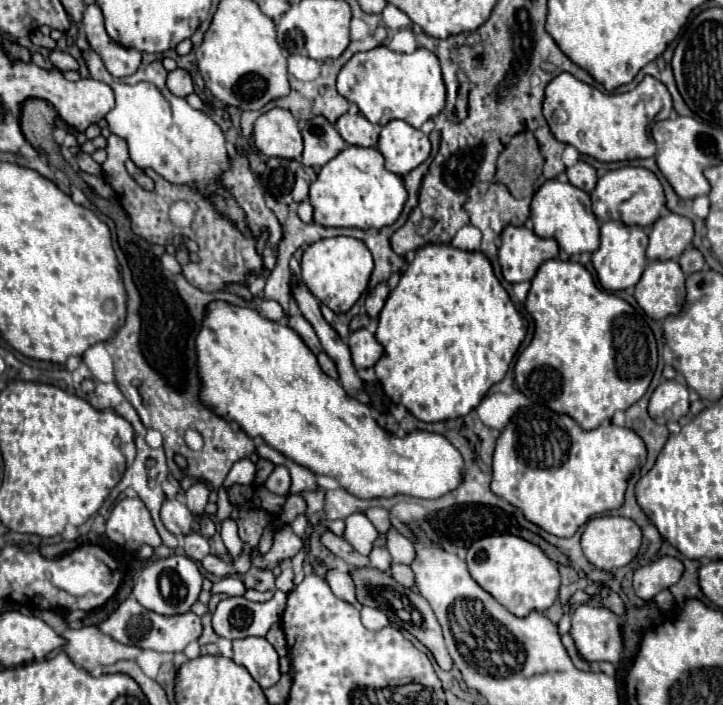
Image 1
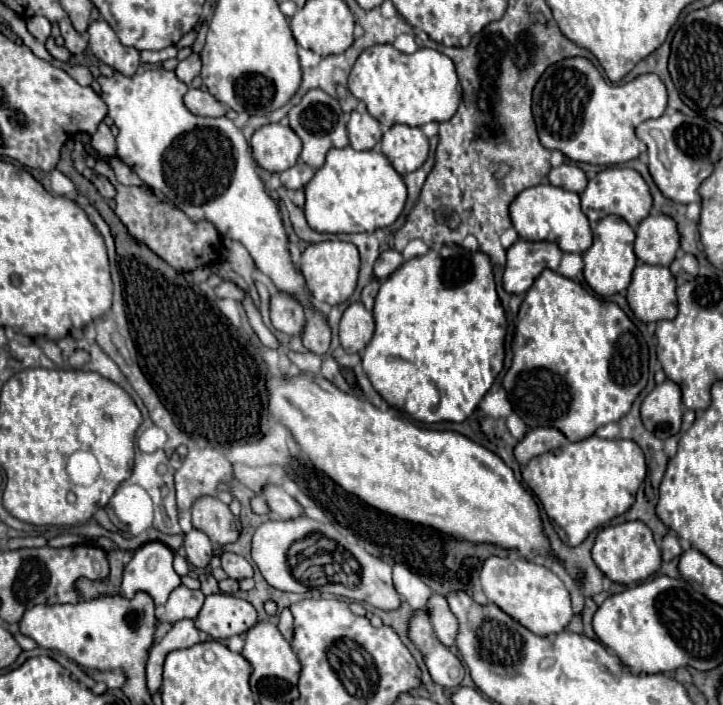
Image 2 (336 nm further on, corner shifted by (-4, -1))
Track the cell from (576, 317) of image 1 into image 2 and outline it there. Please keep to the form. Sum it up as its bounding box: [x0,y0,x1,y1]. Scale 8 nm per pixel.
[503,269,649,441]

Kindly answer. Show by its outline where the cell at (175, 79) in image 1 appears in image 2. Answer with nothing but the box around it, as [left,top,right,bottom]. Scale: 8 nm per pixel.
[185,89,227,117]

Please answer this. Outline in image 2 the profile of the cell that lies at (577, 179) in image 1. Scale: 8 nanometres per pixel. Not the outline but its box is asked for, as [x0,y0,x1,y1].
[549,163,587,193]

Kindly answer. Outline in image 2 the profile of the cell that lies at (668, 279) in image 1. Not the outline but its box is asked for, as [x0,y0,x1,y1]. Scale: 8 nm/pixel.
[627,263,677,321]

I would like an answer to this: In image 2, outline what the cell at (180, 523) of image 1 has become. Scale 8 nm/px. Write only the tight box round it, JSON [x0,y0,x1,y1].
[185,529,213,569]

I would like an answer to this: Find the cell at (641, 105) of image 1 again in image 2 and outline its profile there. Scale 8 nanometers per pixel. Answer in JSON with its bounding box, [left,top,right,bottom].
[533,57,667,166]

